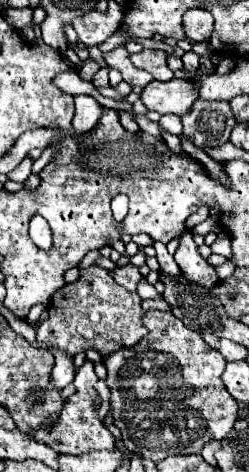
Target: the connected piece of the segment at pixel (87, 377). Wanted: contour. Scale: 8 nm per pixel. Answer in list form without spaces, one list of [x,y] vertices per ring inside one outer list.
[[[85,360],[85,364],[77,370],[77,376],[75,376],[77,392],[71,398],[67,398],[65,408],[61,410],[61,420],[57,422],[57,428],[53,428],[55,432],[37,432],[37,436],[33,436],[33,438],[49,444],[57,454],[79,456],[79,454],[85,454],[85,452],[91,452],[91,450],[113,450],[115,448],[115,438],[99,422],[97,410],[93,408],[93,400],[97,398],[95,384],[97,384],[97,376],[93,372],[93,362]]]

